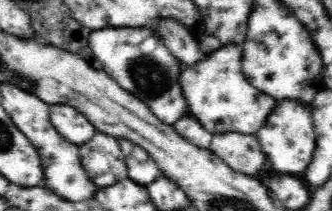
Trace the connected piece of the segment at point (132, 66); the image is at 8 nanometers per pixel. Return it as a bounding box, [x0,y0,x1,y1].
[88,28,188,125]

